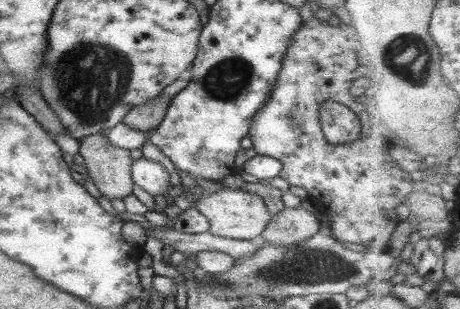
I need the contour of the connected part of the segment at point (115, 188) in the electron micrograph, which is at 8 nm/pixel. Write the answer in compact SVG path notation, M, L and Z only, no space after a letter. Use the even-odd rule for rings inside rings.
M104 133L86 136L78 141L78 153L83 158L84 168L88 172L88 176L92 180L95 188L101 196L107 199L117 198L123 199L131 194L131 186L133 186L130 177L130 166L132 159L129 151L115 146L110 146L106 140Z

